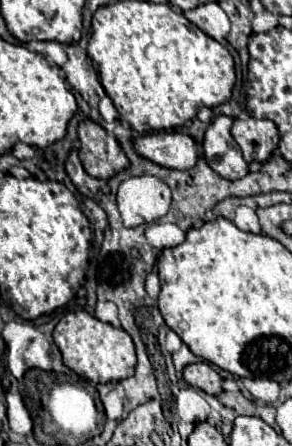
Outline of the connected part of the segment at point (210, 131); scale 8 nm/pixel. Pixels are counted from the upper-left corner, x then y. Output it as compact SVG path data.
M218 115L206 129L202 151L204 159L226 179L240 179L249 172L248 163L242 157L238 143L234 141L230 129L234 119L228 115Z

